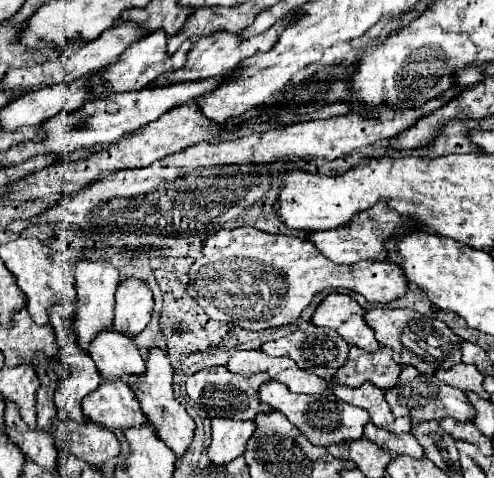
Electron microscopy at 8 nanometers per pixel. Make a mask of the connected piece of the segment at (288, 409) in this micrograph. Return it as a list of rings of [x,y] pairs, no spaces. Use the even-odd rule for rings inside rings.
[[[268,381],[260,387],[260,401],[284,413],[290,419],[290,423],[294,423],[310,439],[310,443],[322,445],[322,447],[362,439],[364,425],[370,421],[364,409],[348,405],[346,401],[340,401],[336,395],[332,395],[332,391],[324,391],[320,395],[298,395],[288,391],[288,387],[278,381]]]

